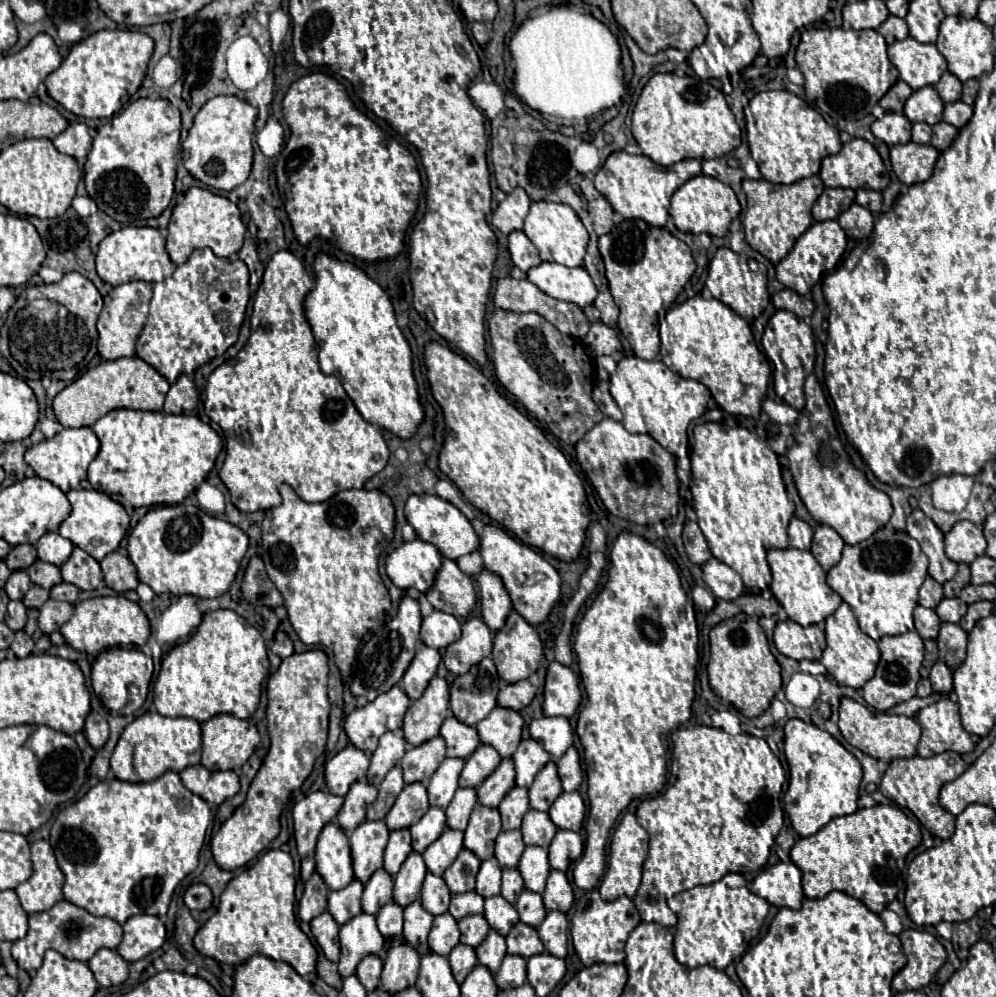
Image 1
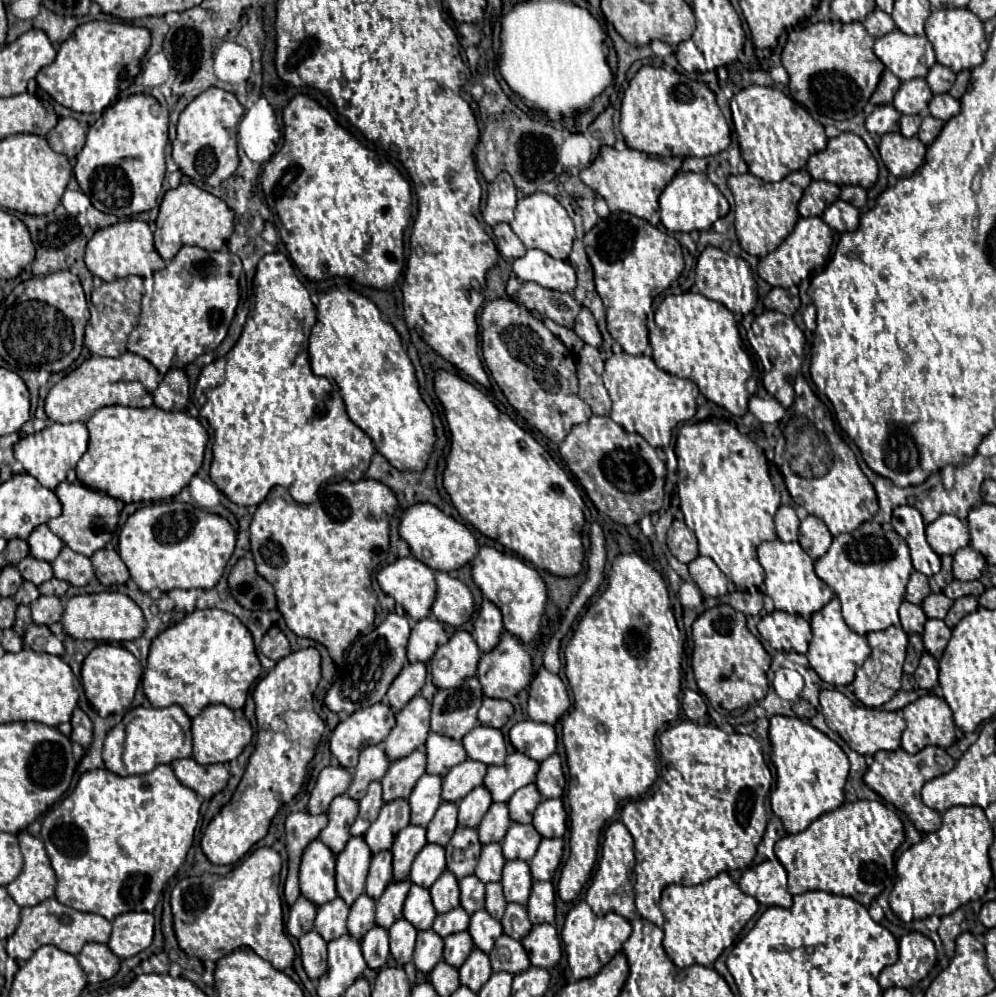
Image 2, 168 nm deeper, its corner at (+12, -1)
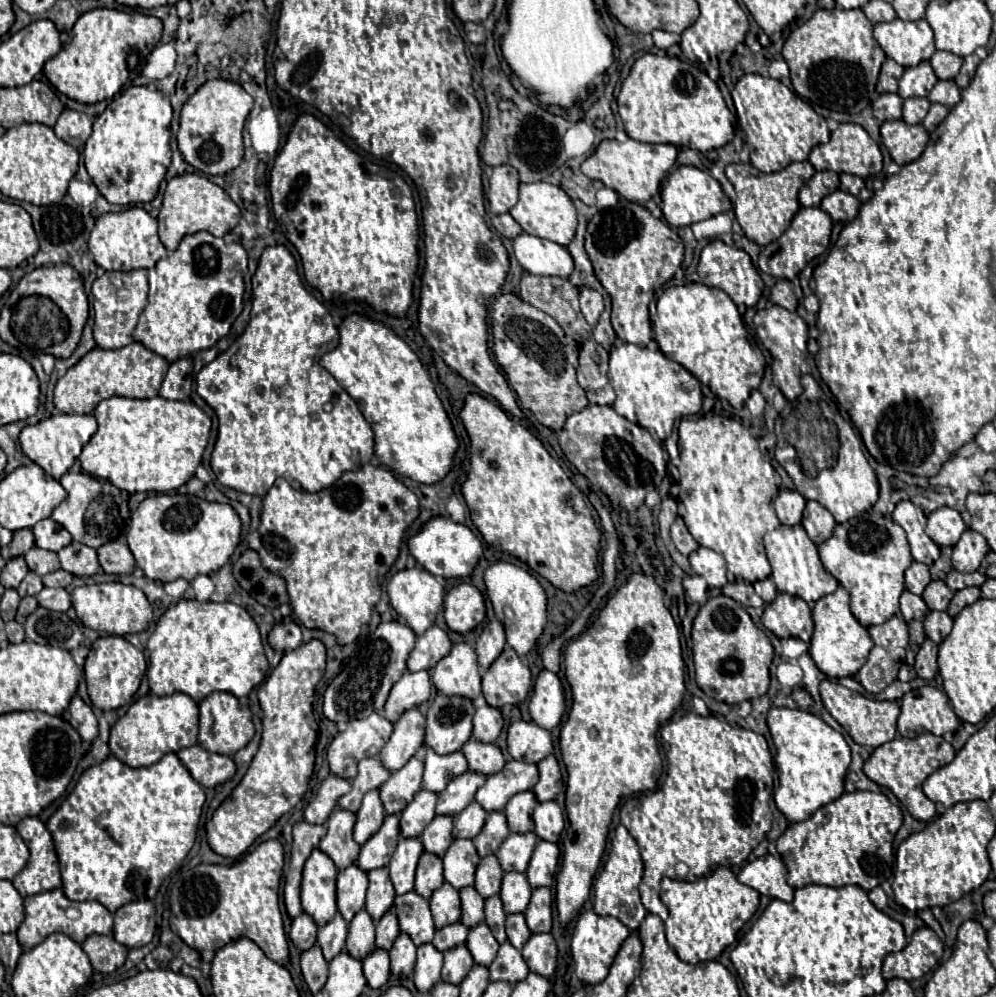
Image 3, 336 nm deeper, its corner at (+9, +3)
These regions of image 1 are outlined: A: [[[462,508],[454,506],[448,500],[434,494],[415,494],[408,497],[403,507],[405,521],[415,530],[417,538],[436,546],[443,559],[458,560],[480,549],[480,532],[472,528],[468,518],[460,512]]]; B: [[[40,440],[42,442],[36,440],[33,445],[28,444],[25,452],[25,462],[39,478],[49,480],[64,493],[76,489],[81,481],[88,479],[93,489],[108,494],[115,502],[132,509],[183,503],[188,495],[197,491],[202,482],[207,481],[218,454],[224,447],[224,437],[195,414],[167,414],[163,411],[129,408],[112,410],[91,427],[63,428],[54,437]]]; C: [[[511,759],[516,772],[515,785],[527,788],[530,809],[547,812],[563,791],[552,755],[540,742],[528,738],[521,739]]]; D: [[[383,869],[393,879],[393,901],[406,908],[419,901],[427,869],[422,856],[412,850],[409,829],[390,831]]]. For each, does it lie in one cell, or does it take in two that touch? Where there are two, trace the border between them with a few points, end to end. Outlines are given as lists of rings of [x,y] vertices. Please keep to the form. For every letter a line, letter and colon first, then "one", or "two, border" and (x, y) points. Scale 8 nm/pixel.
A: one
B: two, border (91, 426), (99, 445), (97, 453), (87, 465), (87, 478)
C: two, border (552, 761), (534, 777), (529, 788)
D: two, border (413, 851), (402, 862), (393, 878)

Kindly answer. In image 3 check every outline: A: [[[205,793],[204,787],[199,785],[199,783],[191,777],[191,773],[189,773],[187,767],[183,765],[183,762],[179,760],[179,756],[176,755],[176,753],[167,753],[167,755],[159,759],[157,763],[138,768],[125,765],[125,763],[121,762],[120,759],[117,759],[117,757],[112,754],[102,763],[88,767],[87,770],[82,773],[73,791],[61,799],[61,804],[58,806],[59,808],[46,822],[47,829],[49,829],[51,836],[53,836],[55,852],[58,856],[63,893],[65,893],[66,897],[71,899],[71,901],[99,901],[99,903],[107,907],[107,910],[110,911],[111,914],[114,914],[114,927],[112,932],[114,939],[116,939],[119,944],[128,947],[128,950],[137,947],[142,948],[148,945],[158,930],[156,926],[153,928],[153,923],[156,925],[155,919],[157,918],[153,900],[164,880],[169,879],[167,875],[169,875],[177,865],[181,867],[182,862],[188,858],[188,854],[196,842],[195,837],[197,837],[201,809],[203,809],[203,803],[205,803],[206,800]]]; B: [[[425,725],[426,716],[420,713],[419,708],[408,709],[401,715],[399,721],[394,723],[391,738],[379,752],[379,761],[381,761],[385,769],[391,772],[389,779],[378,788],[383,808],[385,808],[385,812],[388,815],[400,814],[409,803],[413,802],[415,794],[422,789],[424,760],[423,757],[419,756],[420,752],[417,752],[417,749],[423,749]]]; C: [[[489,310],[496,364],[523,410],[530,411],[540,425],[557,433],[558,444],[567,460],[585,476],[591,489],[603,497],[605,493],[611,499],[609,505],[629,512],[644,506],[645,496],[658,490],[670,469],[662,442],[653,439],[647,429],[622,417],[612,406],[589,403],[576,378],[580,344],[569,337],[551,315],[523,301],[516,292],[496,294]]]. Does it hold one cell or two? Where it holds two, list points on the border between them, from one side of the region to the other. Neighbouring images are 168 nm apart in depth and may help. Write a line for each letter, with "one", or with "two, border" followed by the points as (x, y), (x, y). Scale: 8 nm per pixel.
A: two, border (152, 900), (144, 899), (126, 902), (114, 914)
B: two, border (418, 755), (414, 755), (400, 768), (391, 772)
C: two, border (588, 402), (583, 408), (573, 413), (563, 423), (557, 433)

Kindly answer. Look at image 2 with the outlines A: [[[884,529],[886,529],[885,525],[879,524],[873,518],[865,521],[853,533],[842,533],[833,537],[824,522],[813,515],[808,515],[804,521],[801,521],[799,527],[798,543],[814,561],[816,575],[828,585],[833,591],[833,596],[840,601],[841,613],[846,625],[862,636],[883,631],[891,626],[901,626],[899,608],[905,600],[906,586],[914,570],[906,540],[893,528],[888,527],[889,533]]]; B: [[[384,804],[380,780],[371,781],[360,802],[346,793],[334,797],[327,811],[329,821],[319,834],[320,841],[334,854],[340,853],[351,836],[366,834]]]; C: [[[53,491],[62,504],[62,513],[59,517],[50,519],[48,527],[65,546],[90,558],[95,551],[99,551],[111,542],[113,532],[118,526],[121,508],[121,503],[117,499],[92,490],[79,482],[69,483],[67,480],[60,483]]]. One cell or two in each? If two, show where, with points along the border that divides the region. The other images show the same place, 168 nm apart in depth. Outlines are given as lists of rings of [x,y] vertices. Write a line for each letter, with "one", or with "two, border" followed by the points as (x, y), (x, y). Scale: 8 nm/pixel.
A: two, border (833, 537), (824, 554), (814, 562)
B: two, border (359, 802), (355, 819), (349, 828), (351, 835)
C: one

